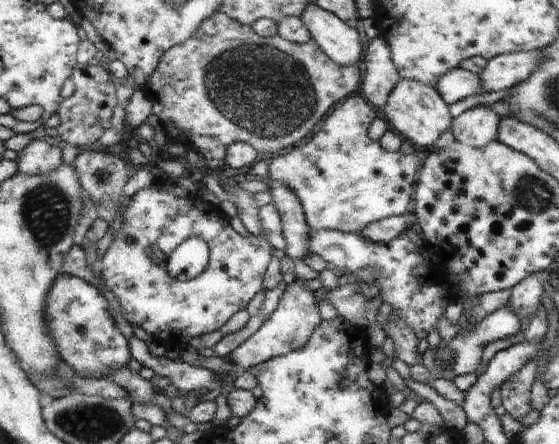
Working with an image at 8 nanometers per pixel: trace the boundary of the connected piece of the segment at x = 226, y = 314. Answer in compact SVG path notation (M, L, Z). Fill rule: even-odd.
M152 182L151 186L142 188L138 190L135 194L130 197L129 204L125 209L125 214L123 215L123 224L121 230L115 235L114 238L109 239L108 244L105 246L106 252L104 253L104 257L101 263L101 275L102 279L105 281L106 286L116 295L119 304L120 311L132 325L132 323L136 325L140 325L142 329L144 329L148 334L154 337L155 348L163 349L163 348L180 348L182 346L191 345L190 340L193 337L204 335L205 333L212 333L212 331L218 331L222 325L226 325L238 311L242 311L242 309L246 309L248 307L248 303L254 299L254 295L258 293L258 291L262 291L262 281L264 279L264 273L266 273L266 269L268 269L268 265L272 263L272 251L273 249L264 244L261 237L254 237L250 235L249 238L245 237L244 233L237 233L232 229L232 225L226 219L222 219L222 215L218 210L218 207L214 204L205 203L202 200L202 196L198 193L189 194L187 196L174 196L170 192L165 192L162 187L164 182ZM188 238L200 238L203 239L210 248L211 256L209 257L209 264L207 265L206 271L195 277L194 279L181 282L179 279L174 279L170 272L168 271L168 262L169 257L184 243Z

